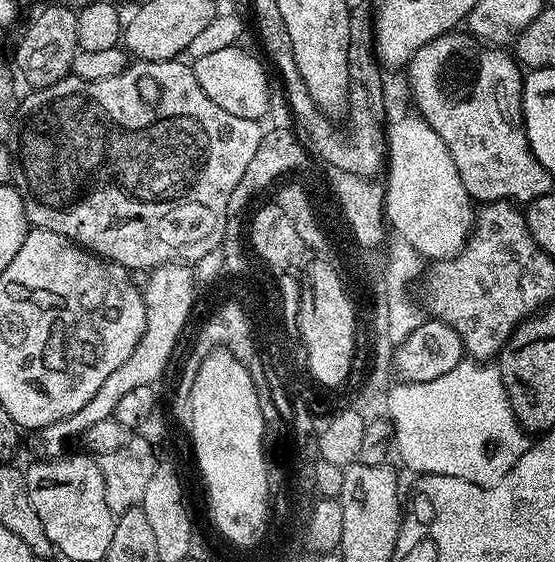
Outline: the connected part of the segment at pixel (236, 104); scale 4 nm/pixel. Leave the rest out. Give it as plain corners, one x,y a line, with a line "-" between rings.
241,47
221,49
196,59
193,64
195,77
201,90
205,90
221,110
229,110
229,114
237,114
237,118
262,121
271,108
271,84
263,69
264,61

